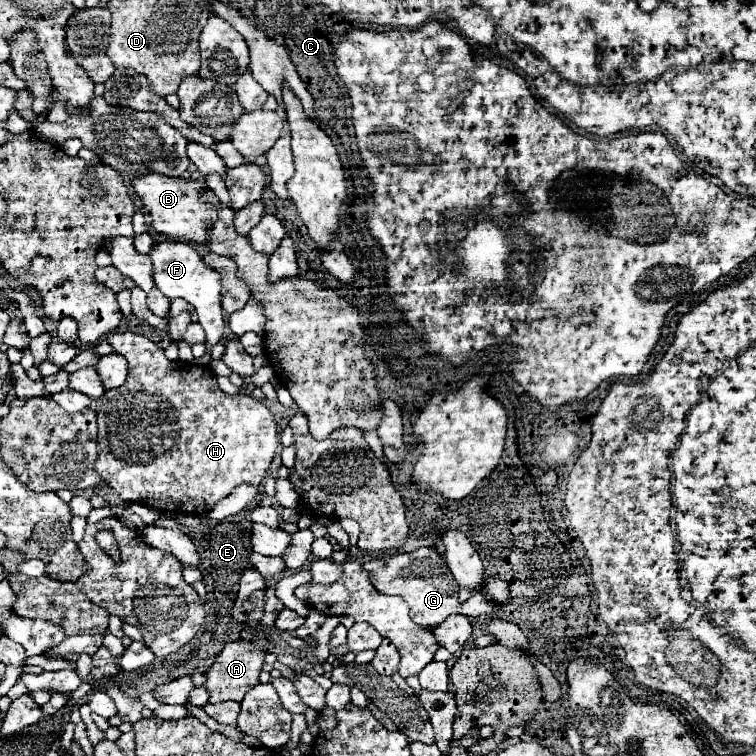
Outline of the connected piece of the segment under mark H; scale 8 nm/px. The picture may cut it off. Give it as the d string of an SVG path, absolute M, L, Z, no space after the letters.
M114 332L106 338L106 342L114 348L116 354L120 354L128 360L128 378L120 388L106 390L102 394L102 398L94 400L94 410L96 410L96 416L98 416L98 460L96 460L94 470L102 476L102 480L106 480L122 496L122 500L140 502L144 506L164 510L164 512L200 516L206 510L210 510L216 502L226 498L236 486L240 486L244 482L258 486L264 480L264 476L270 468L270 462L276 454L276 446L278 446L278 426L276 426L276 420L274 420L268 406L264 406L260 400L252 398L250 394L236 394L236 396L224 394L218 386L216 374L208 366L200 366L200 364L194 364L194 362L182 362L182 360L170 362L164 356L164 350L160 346L156 346L152 340L148 340L144 336L138 336L134 332Z

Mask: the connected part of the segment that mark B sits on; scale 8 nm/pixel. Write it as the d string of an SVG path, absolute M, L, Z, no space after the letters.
M142 174L132 176L130 184L134 186L134 196L142 200L144 210L152 216L152 226L156 232L172 236L174 240L208 244L208 224L212 224L216 218L218 196L212 190L204 188L202 180L182 180L164 174Z

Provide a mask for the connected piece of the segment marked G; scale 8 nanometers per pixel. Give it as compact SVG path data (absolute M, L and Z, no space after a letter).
M420 548L408 554L394 554L376 558L364 564L364 568L372 574L372 582L378 592L386 592L387 595L398 595L404 598L410 608L411 619L418 626L436 626L442 624L450 614L464 614L468 618L476 618L480 614L490 614L494 610L494 604L484 600L482 594L474 594L468 602L458 602L458 584L448 574L446 560L434 550L434 548Z

